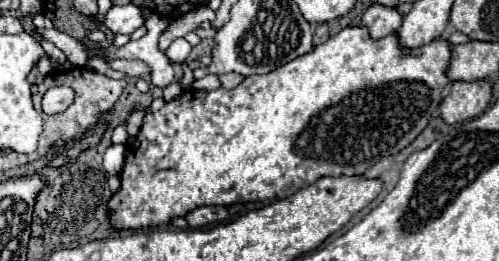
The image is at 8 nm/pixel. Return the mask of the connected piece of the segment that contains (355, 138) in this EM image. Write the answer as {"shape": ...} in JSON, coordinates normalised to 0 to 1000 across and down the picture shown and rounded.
{"shape":[[[713,96],[713,103],[689,103],[681,126],[665,134],[653,165],[633,172],[621,203],[613,203],[613,211],[605,211],[573,249],[561,249],[557,264],[549,264],[533,287],[493,295],[469,341],[441,333],[433,349],[393,349],[393,341],[369,349],[361,372],[337,387],[321,425],[297,433],[289,448],[289,479],[285,479],[281,510],[273,517],[269,548],[257,556],[253,625],[248,625],[244,678],[240,678],[244,724],[232,747],[224,747],[224,762],[216,778],[220,847],[236,877],[289,877],[289,870],[337,854],[353,824],[373,824],[377,808],[405,793],[405,785],[465,785],[465,778],[489,778],[489,770],[493,778],[497,770],[553,770],[553,762],[573,762],[585,739],[593,739],[597,724],[633,701],[649,670],[661,670],[661,678],[725,670],[733,648],[741,648],[766,602],[778,602],[786,586],[806,579],[858,479],[858,464],[866,456],[866,441],[874,433],[874,418],[886,387],[890,333],[902,318],[902,303],[894,287],[898,241],[902,241],[902,165],[886,142],[870,149],[858,172],[834,180],[834,188],[806,188],[798,172],[798,126],[782,126],[778,142],[766,142],[766,149],[745,149],[729,96]]]}

